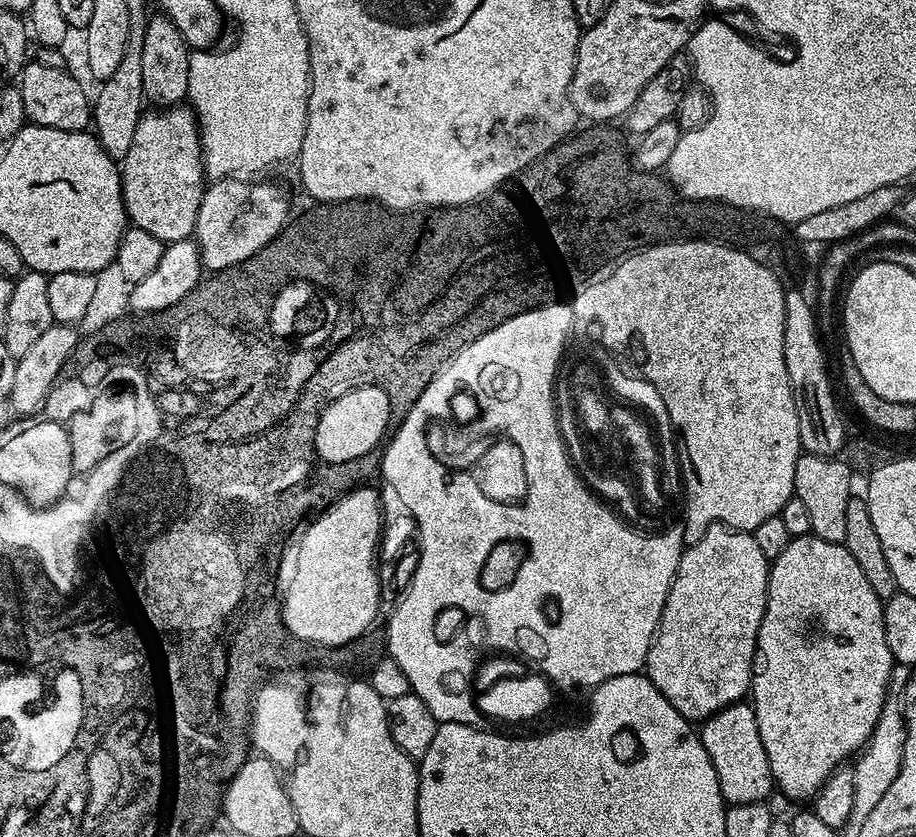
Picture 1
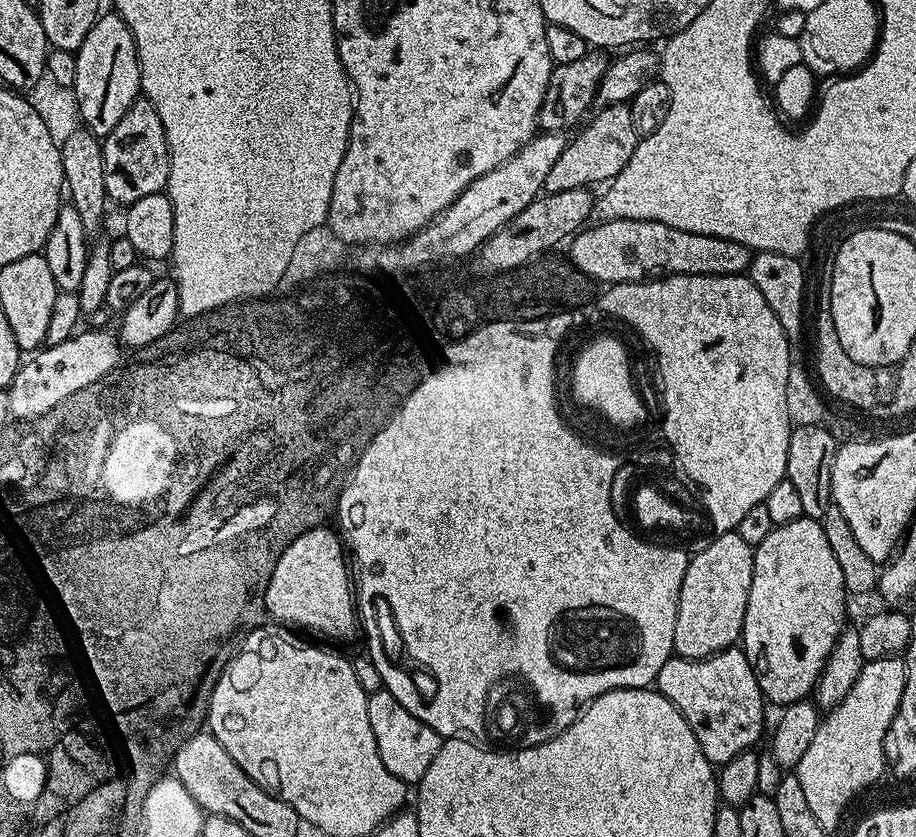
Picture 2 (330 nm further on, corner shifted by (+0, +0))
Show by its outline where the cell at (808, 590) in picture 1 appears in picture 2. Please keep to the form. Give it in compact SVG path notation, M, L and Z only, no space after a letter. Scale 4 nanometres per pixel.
M807 518L772 527L764 541L755 545L752 557L754 578L750 582L750 598L746 602L742 647L754 670L754 678L758 678L765 701L772 703L773 700L779 706L798 703L813 695L826 666L826 658L830 658L840 633L846 627L842 566L838 566L838 558L834 558L834 550L830 550L823 523Z

